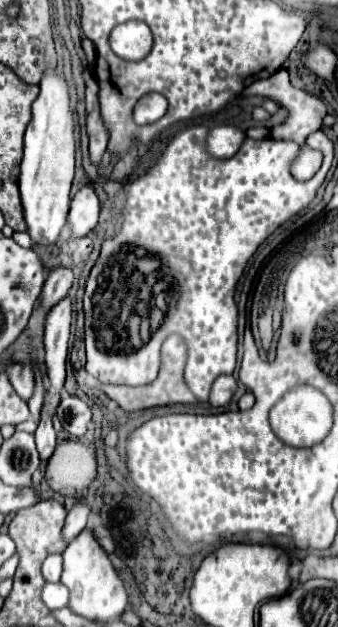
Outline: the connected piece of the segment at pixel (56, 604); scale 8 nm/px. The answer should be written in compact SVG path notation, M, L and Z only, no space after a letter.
M46 584L44 590L42 590L42 600L44 604L50 608L50 610L58 610L58 608L64 608L68 606L68 598L70 598L70 592L66 590L64 584Z

